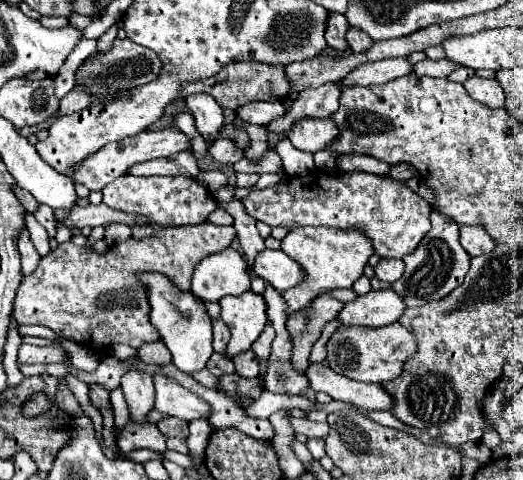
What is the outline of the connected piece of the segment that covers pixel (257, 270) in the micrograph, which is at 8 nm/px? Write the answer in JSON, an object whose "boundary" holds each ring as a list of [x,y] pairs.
{"boundary":[[[265,249],[263,253],[259,253],[255,259],[255,267],[249,271],[251,275],[271,283],[281,293],[303,283],[303,267],[299,267],[297,261],[291,261],[291,257],[287,257],[287,253],[283,253],[281,249]]]}

